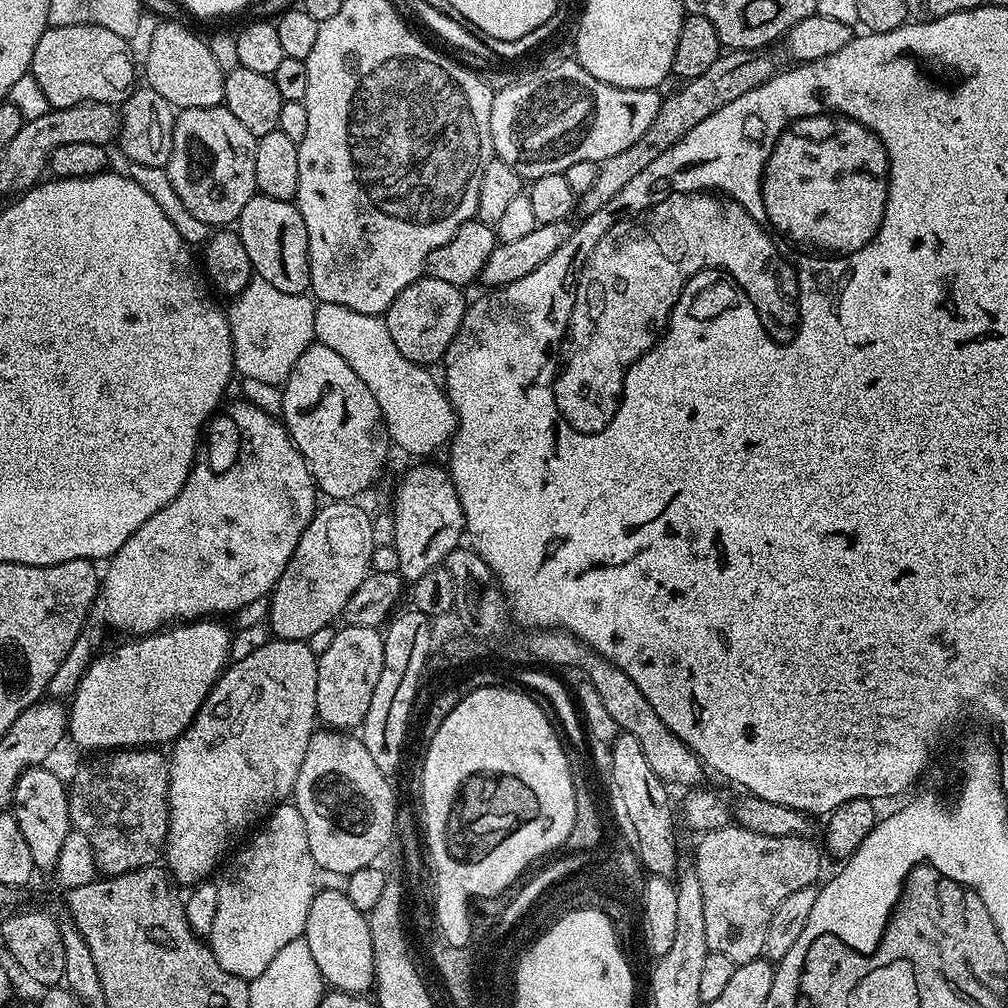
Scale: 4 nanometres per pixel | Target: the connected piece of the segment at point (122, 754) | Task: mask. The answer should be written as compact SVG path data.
M148 746L143 750L112 750L107 754L97 755L89 764L84 764L72 776L72 784L67 785L68 789L68 809L70 810L70 818L72 819L72 827L75 831L86 834L87 841L94 850L94 858L96 859L97 869L105 877L121 876L135 868L147 868L157 863L158 857L163 853L164 845L168 843L168 765L169 757L164 756L163 751L157 750L155 747Z

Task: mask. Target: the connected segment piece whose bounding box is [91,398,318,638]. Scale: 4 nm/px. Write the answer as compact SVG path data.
M243 398L237 401L232 408L232 424L240 431L236 448L212 444L208 452L201 451L180 493L158 514L146 518L107 561L102 590L97 592L91 611L106 627L139 638L177 622L224 618L227 612L235 614L254 599L268 596L282 578L302 530L318 511L318 489L283 423Z

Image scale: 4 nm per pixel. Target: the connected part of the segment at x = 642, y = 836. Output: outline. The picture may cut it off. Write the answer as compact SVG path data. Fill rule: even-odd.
M620 732L610 749L610 760L614 764L614 790L618 807L624 811L624 818L632 827L632 839L638 842L638 858L645 873L672 878L677 875L676 832L672 829L672 804L668 801L665 781L650 770L638 738L629 732Z

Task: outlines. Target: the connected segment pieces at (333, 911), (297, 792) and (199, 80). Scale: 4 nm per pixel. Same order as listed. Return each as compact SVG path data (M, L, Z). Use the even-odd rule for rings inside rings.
M317 891L314 902L310 902L310 914L306 914L306 926L302 937L318 962L318 970L325 985L337 992L364 994L373 987L374 946L370 946L370 926L365 913L357 910L354 902L343 892Z
M317 730L306 746L306 758L302 758L302 770L298 770L292 796L302 822L306 822L306 839L310 841L310 854L321 873L333 872L347 878L354 870L373 867L380 855L385 855L384 842L389 829L394 828L398 818L396 796L392 793L393 781L378 770L370 750L356 734L345 734L340 730Z
M166 19L160 22L154 30L149 53L142 59L142 76L146 79L147 87L154 89L166 102L170 102L173 109L182 108L219 108L224 103L224 71L214 62L208 40L198 33L191 32L184 24L175 24Z

